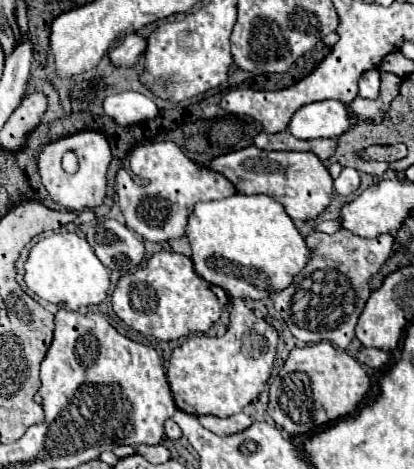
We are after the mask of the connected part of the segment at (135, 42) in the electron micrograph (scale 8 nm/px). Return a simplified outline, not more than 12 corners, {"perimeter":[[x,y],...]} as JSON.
{"perimeter":[[137,32],[125,36],[109,52],[117,66],[133,66],[147,48]]}

